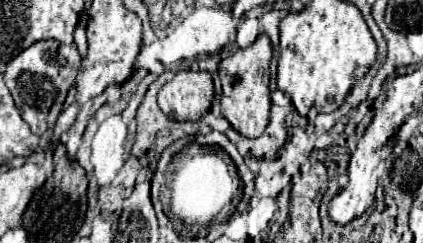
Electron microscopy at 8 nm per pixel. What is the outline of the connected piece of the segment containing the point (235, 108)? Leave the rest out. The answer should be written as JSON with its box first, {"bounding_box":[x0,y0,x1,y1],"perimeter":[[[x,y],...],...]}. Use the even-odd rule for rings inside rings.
{"bounding_box":[219,35,271,137],"perimeter":[[[259,35],[255,43],[245,49],[237,49],[233,55],[219,63],[219,77],[223,83],[221,113],[235,131],[245,137],[259,137],[269,121],[269,63],[271,63],[271,41],[267,35]]]}

